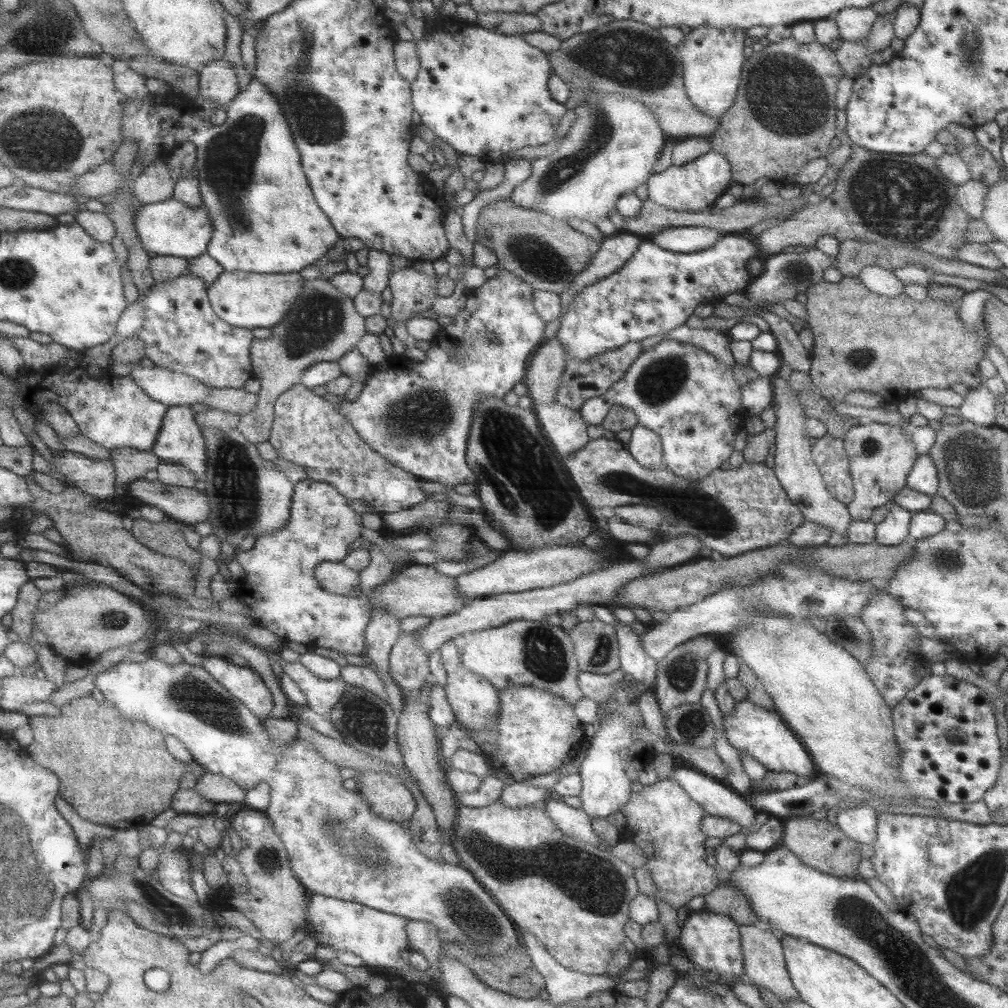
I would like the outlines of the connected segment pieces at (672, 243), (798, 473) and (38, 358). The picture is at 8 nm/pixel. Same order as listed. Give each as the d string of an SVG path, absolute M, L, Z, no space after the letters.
M671 227L663 228L659 233L647 236L655 246L669 252L700 252L717 243L723 234L709 227Z
M776 373L771 376L772 403L775 405L774 415L774 467L772 471L780 482L787 498L801 511L805 519L812 523L830 528L846 538L846 528L852 521L846 504L839 502L825 489L822 476L810 455L809 435L806 429L806 416L795 392L785 380Z
M30 336L26 338L12 338L13 345L19 349L24 357L27 368L39 371L43 368L57 366L59 360L69 358L67 347L53 342L53 344L39 344Z

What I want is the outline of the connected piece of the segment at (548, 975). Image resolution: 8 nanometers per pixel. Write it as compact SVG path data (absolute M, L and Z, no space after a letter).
M519 927L517 929L521 933L521 940L524 941L535 967L546 978L546 991L556 1005L587 998L597 990L609 990L618 981L606 974L589 975L571 971L560 964L535 934Z

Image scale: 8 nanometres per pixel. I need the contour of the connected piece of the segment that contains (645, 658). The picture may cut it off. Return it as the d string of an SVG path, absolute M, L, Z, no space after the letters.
M617 620L614 627L619 644L618 659L622 661L622 667L620 669L624 672L626 678L633 679L635 682L640 682L645 688L651 689L651 692L653 692L653 687L655 686L654 680L656 677L656 660L653 660L653 658L643 650L640 635L635 634L628 624Z

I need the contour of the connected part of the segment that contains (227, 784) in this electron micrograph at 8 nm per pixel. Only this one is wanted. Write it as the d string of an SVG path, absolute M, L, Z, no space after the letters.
M208 771L203 777L197 779L195 787L199 794L216 803L245 801L246 789L234 780Z

